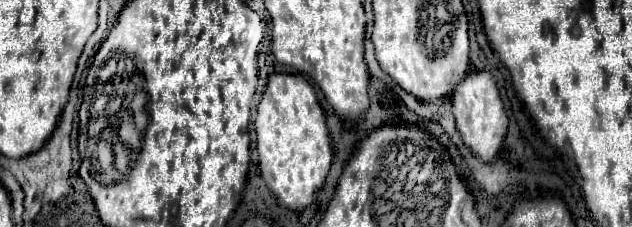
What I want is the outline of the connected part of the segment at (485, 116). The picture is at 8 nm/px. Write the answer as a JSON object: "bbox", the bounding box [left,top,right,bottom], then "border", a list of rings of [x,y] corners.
{"bbox":[452,71,508,163],"border":[[[488,71],[468,73],[464,77],[464,81],[458,83],[458,87],[454,89],[452,103],[454,103],[456,129],[462,137],[462,143],[480,161],[490,163],[500,153],[506,131],[508,131],[508,117],[504,113],[504,105],[502,105],[502,99],[498,95],[498,87],[496,87],[492,75]]]}

